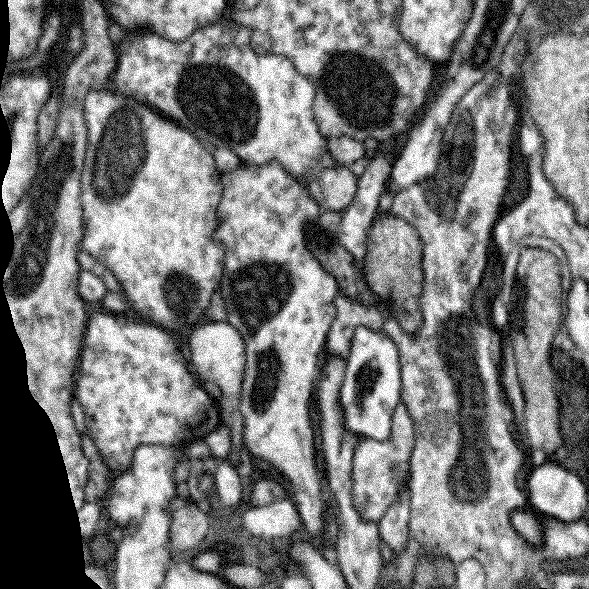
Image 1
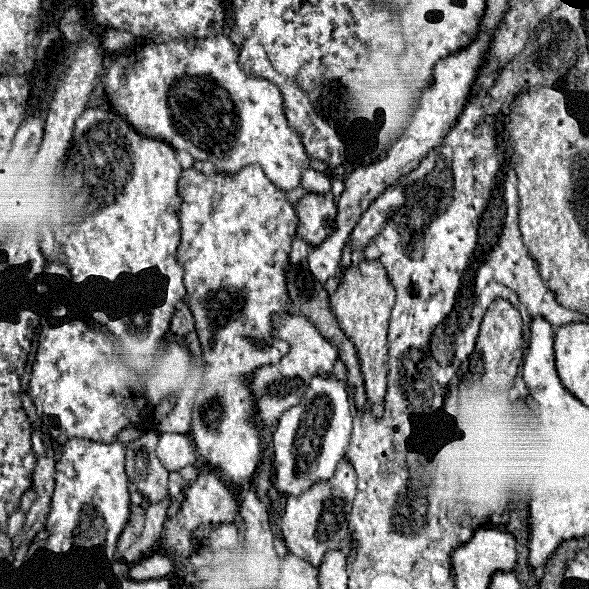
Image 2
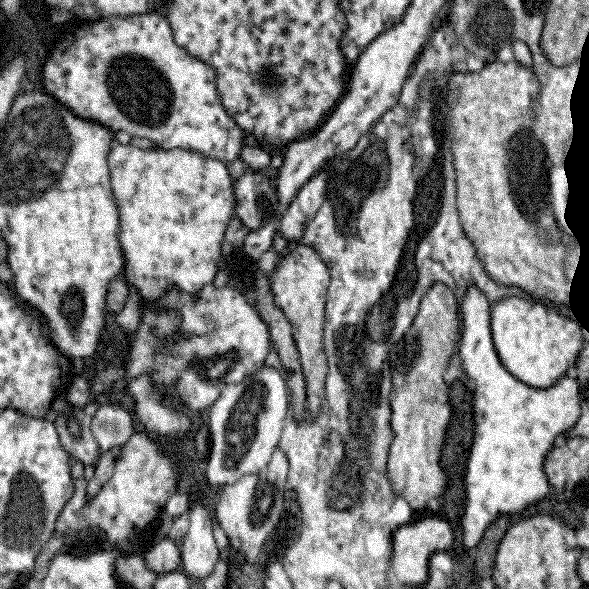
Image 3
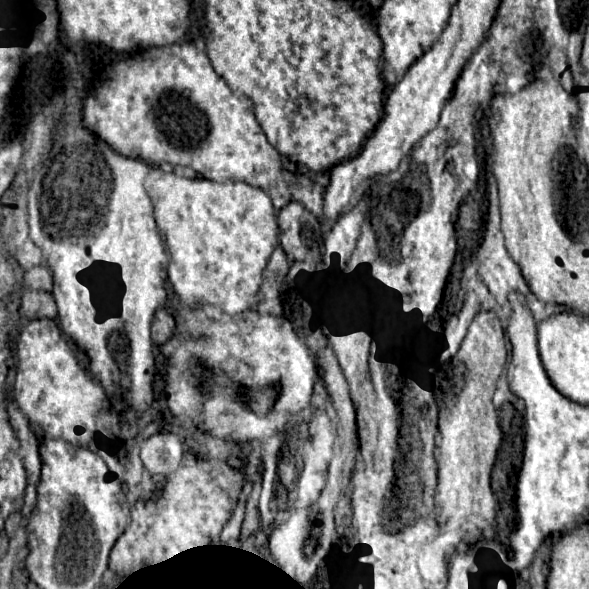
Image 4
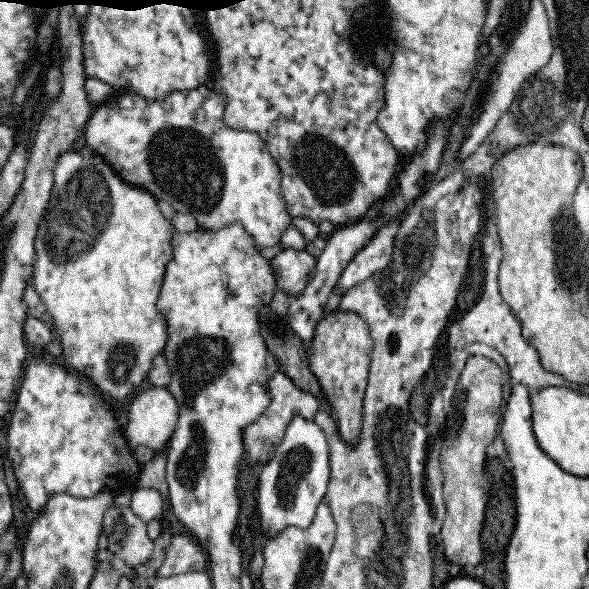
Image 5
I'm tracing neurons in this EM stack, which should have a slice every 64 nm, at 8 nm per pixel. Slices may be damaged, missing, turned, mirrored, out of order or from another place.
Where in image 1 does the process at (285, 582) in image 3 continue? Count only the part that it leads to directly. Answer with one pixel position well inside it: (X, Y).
(394, 528)

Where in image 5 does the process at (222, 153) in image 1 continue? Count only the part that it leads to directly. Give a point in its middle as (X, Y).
(184, 223)

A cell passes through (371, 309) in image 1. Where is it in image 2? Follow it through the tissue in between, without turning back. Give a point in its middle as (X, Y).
(278, 387)

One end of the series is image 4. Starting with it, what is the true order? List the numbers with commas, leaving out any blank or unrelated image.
4, 3, 2, 5, 1

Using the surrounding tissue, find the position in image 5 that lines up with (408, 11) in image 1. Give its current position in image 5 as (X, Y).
(386, 103)

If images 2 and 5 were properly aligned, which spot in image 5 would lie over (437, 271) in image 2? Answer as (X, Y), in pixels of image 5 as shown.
(416, 329)

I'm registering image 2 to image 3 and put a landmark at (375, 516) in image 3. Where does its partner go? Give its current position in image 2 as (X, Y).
(439, 538)

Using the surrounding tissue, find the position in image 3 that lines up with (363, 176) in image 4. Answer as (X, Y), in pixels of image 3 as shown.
(321, 151)

